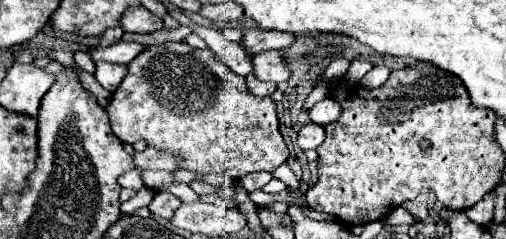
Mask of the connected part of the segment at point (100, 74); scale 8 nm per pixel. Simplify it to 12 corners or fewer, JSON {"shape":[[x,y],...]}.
{"shape":[[96,63],[96,81],[114,93],[126,65]]}

